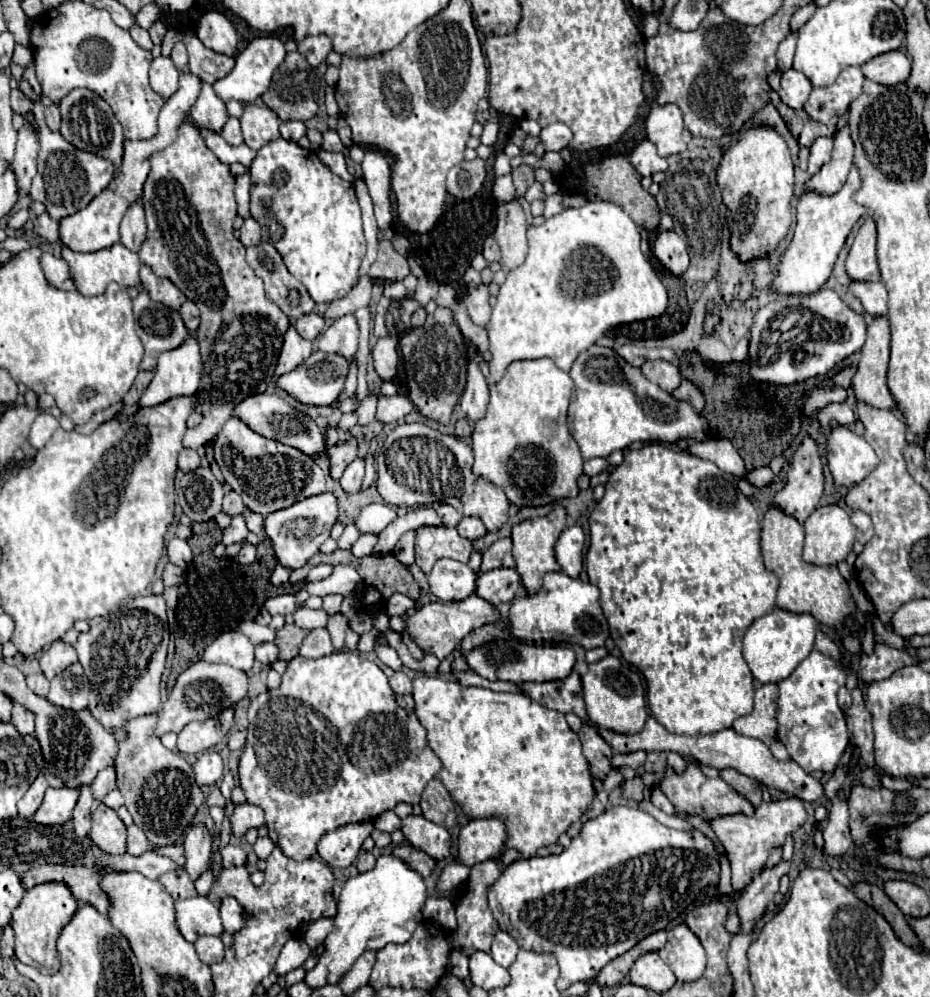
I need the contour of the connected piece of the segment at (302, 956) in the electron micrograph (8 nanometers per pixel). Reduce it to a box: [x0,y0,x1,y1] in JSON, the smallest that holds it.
[274,937,311,977]

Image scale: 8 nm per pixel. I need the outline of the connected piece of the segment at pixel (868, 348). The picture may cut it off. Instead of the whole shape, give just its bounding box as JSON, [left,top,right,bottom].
[852,317,896,409]

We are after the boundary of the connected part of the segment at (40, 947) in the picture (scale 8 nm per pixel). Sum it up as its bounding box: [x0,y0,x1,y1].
[12,881,80,975]

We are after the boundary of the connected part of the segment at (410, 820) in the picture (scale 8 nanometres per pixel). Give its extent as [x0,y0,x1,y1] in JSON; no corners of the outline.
[402,815,450,859]

